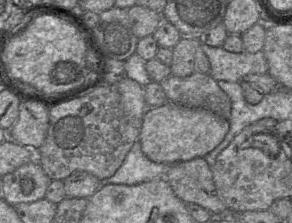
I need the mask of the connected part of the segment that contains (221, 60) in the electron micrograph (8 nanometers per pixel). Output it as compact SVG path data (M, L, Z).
M202 44L210 62L209 75L216 81L238 82L248 74L268 73L268 63L263 51L232 53L221 47Z

